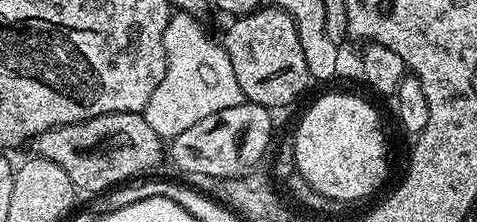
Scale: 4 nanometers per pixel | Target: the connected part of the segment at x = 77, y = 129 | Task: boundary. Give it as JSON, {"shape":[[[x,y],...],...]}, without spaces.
{"shape":[[[133,112],[104,113],[79,124],[60,125],[32,138],[32,145],[36,156],[59,163],[78,192],[90,195],[102,194],[148,174],[145,172],[165,157],[164,140],[152,130],[144,114]]]}

